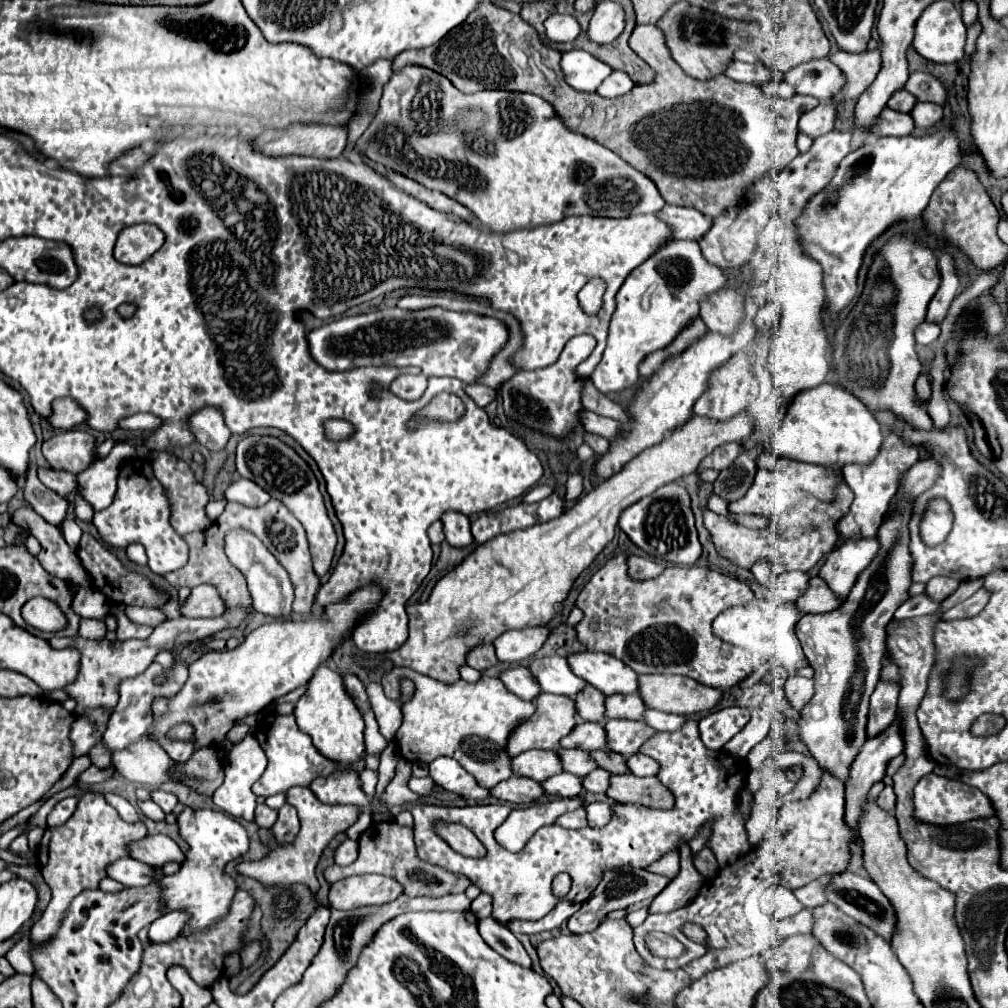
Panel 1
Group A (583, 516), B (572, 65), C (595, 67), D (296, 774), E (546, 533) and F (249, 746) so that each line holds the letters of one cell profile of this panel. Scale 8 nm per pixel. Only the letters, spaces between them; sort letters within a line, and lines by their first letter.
A E
B C
D
F

